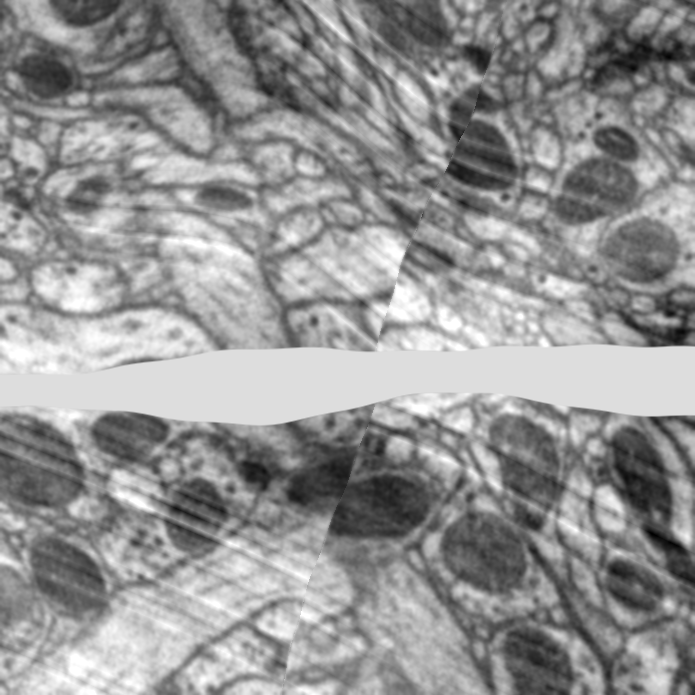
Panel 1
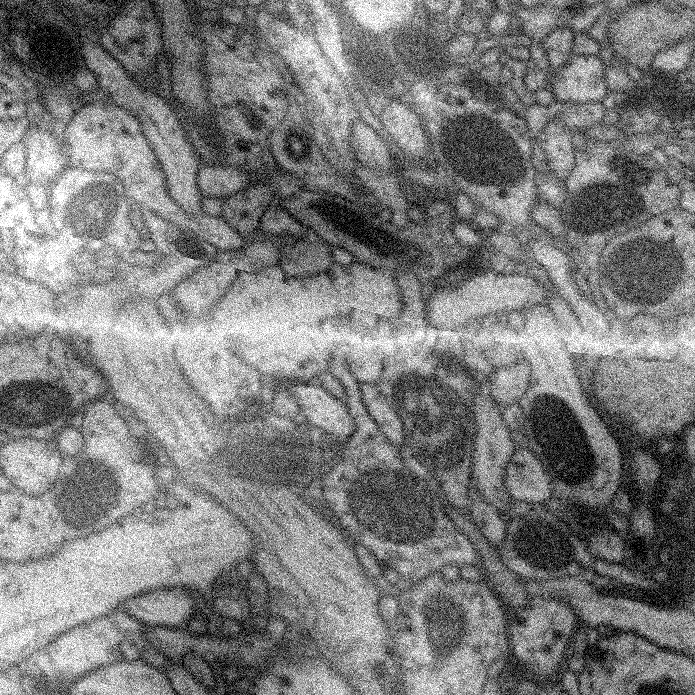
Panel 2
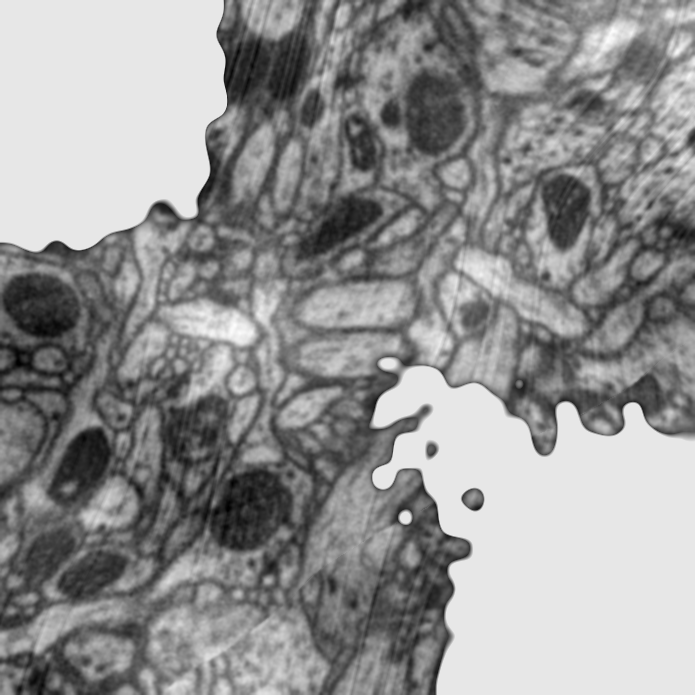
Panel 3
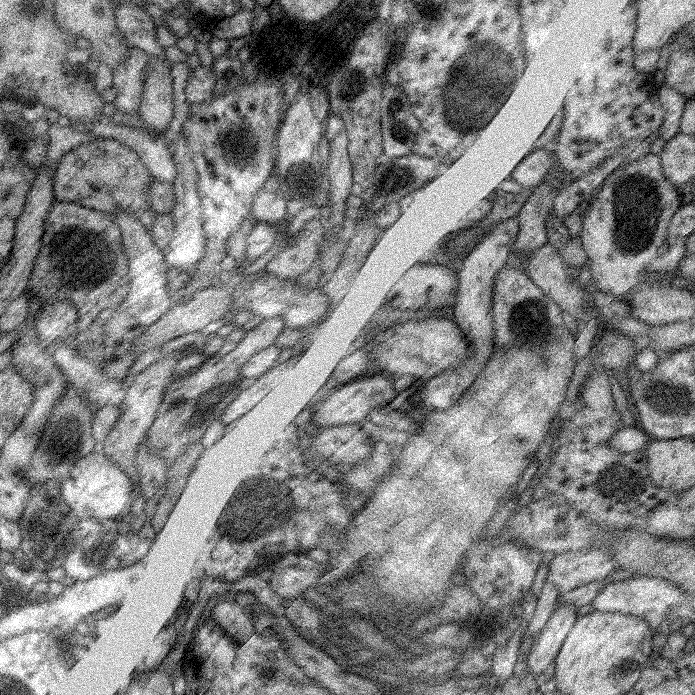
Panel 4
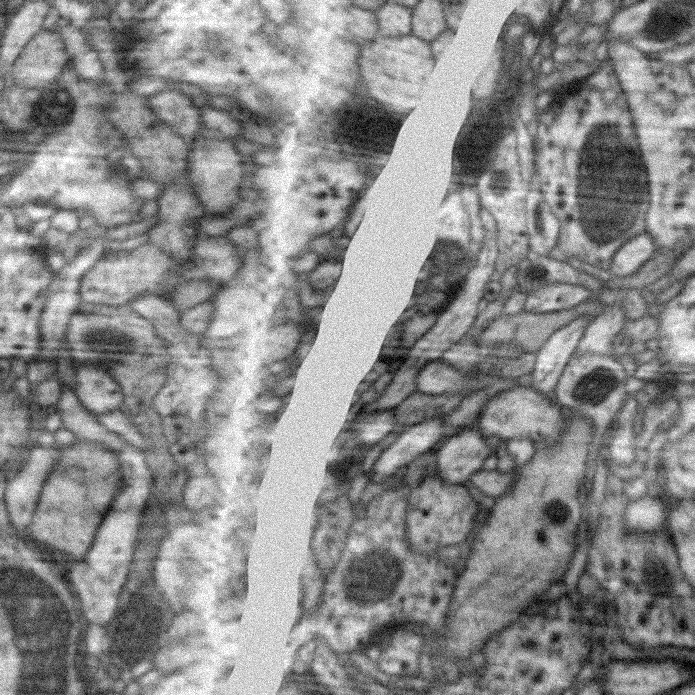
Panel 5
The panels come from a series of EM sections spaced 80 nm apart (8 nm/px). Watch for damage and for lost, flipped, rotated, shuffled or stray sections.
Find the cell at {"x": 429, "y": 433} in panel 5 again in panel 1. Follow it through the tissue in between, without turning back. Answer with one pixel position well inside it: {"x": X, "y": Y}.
{"x": 490, "y": 464}

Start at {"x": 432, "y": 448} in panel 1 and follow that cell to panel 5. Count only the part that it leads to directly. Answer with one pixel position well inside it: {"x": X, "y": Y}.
{"x": 459, "y": 458}

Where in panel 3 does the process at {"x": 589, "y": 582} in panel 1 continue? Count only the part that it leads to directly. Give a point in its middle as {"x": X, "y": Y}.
{"x": 170, "y": 506}

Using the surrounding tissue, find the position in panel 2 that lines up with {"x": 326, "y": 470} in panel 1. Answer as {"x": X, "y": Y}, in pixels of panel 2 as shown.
{"x": 217, "y": 448}

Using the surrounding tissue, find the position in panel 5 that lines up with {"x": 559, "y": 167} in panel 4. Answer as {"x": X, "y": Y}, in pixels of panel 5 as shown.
{"x": 650, "y": 257}

